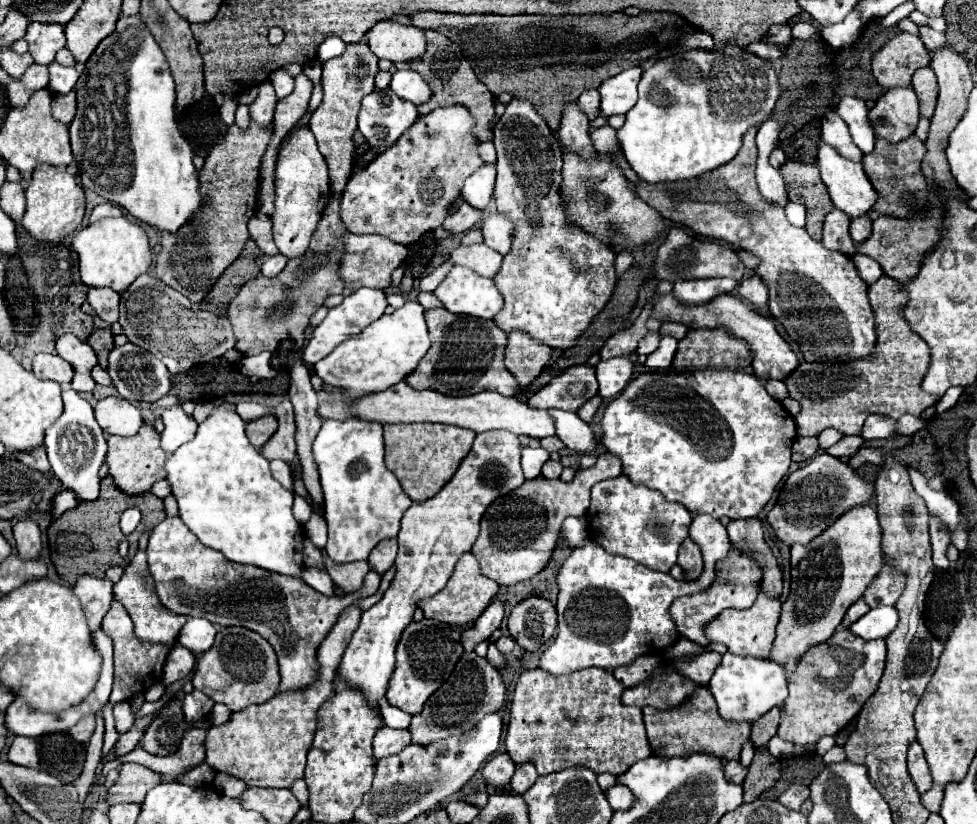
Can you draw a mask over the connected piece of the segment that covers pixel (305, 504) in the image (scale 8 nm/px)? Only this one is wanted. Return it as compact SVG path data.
M294 494L294 503L292 510L294 517L302 525L304 525L309 520L313 511L310 503L303 497L296 494Z

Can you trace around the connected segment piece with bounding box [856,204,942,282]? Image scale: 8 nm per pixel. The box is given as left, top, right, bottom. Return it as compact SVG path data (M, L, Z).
M940 204L932 206L926 218L916 216L912 220L898 220L898 218L878 216L872 222L872 234L868 236L868 240L856 246L856 254L864 254L876 260L886 276L898 282L908 282L908 278L914 278L918 274L922 256L926 256L934 248L934 244L940 240L940 220L942 220Z

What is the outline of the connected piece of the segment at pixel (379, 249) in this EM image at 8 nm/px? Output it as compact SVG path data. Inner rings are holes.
M346 234L344 236L344 258L340 264L340 276L346 282L344 288L344 296L348 296L350 292L354 292L360 286L370 286L370 288L380 288L386 290L390 286L390 274L394 268L398 268L402 264L402 260L408 256L406 246L396 244L392 240L386 240L382 236L374 236L374 234L366 234L366 236L356 236L356 234Z

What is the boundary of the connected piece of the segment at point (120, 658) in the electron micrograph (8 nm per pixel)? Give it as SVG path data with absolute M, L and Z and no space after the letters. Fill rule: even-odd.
M112 602L112 608L108 610L108 614L104 616L102 620L102 628L104 632L112 638L114 642L114 688L112 688L112 694L110 694L110 702L108 702L108 708L102 710L102 716L104 716L104 722L106 722L106 734L104 734L104 748L102 748L102 758L106 758L112 750L114 750L114 744L118 740L118 732L114 728L114 716L112 716L112 706L116 702L122 702L122 700L130 700L134 694L144 694L152 684L160 682L162 680L162 666L164 666L164 660L170 652L172 646L162 646L162 644L144 644L140 642L136 636L134 636L134 624L126 612L126 608L122 608L120 602Z

